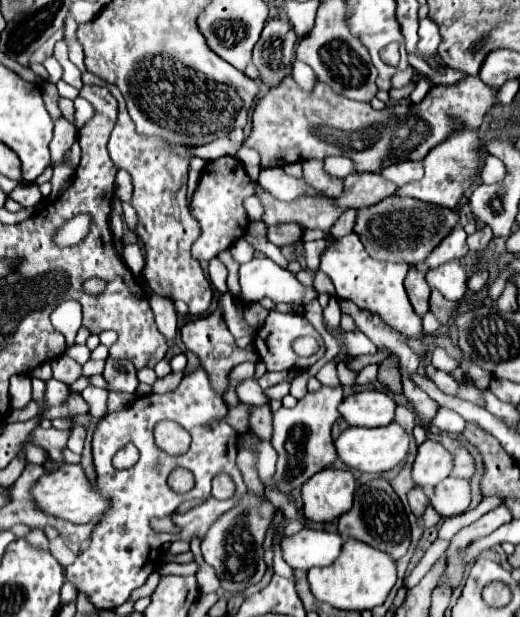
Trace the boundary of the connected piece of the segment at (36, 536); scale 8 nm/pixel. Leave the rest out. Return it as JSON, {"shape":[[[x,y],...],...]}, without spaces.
{"shape":[[[33,529],[29,535],[27,535],[27,541],[35,547],[41,547],[45,551],[49,551],[49,539],[45,537],[45,533],[41,529]]]}

